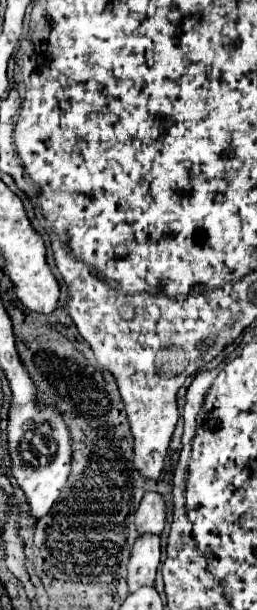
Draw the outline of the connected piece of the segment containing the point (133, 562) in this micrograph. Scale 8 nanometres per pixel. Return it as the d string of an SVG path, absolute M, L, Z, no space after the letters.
M160 535L138 537L128 561L128 589L136 591L142 585L154 585L160 563Z

